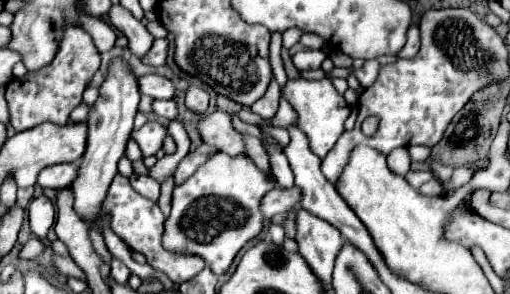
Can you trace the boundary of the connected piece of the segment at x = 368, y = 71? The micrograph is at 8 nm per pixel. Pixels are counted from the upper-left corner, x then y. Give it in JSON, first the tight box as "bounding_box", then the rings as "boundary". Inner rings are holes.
{"bounding_box":[353,61,381,87],"boundary":[[[365,61],[365,65],[361,69],[353,71],[353,75],[357,75],[357,79],[361,81],[363,87],[369,87],[379,77],[379,69],[381,69],[381,63],[379,61]]]}

